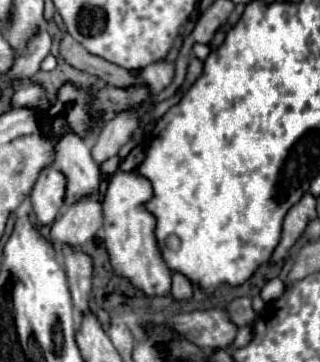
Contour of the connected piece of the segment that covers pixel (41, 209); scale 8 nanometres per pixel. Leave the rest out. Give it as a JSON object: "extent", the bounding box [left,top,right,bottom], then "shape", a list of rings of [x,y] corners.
{"extent":[31,166,67,224],"shape":[[[47,166],[41,170],[33,190],[31,190],[31,204],[33,214],[37,218],[37,224],[51,224],[59,210],[65,204],[65,188],[67,188],[67,176],[59,172],[53,166]]]}

